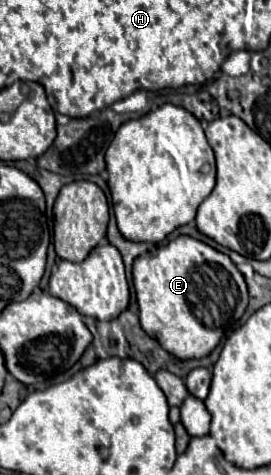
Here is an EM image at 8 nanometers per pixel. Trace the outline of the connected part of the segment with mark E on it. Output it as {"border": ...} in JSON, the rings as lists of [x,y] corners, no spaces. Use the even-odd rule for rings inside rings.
{"border":[[[178,236],[166,246],[160,246],[136,258],[136,262],[132,264],[132,280],[134,280],[136,300],[140,306],[142,330],[150,338],[154,338],[166,352],[170,352],[174,358],[180,360],[208,356],[226,334],[226,324],[230,314],[234,312],[234,322],[236,322],[242,316],[242,308],[246,306],[248,288],[244,276],[238,272],[234,262],[224,252],[218,252],[216,248],[190,236]]]}

